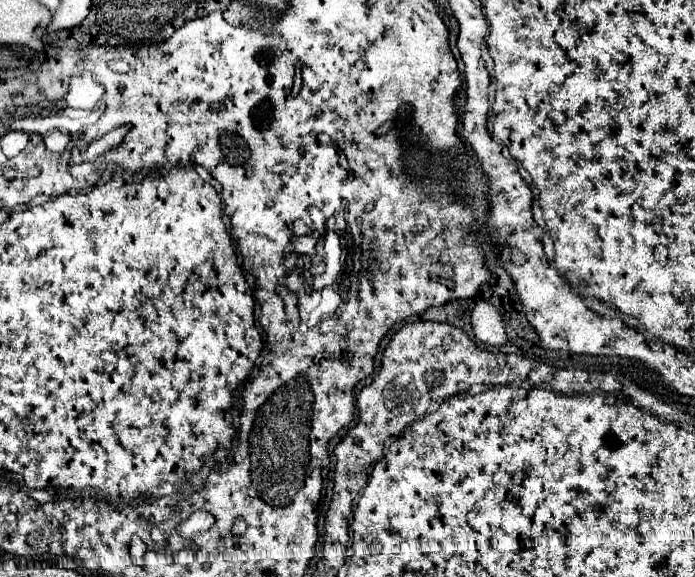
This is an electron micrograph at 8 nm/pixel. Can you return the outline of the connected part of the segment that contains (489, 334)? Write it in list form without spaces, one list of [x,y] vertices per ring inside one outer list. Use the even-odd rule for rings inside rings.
[[[481,299],[471,313],[471,326],[477,340],[487,345],[502,346],[507,343],[506,326],[499,311],[488,301]]]

